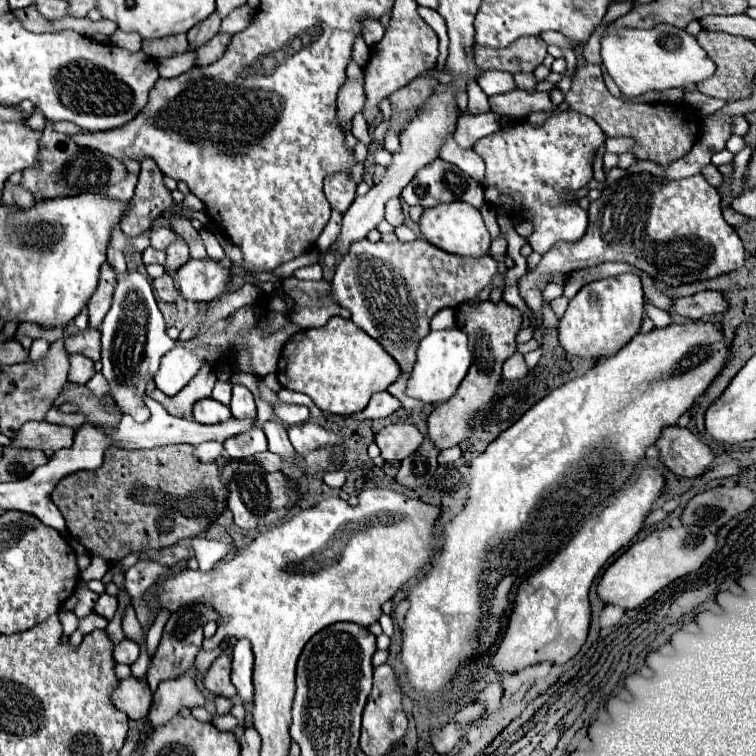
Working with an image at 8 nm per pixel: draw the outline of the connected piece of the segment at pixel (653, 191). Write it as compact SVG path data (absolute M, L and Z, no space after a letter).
M636 173L618 181L612 181L602 189L600 199L590 203L590 225L588 233L576 241L576 245L554 245L534 267L528 271L520 281L520 297L526 301L530 309L534 309L538 315L542 311L542 291L546 283L550 281L550 275L554 273L570 273L584 267L594 267L608 261L628 263L634 265L638 271L648 273L654 281L662 281L670 287L680 287L694 281L712 279L724 273L730 273L734 269L740 269L744 263L744 247L738 237L738 233L724 221L722 209L720 209L720 193L714 189L704 175L692 175L678 181L658 181L654 175L648 173Z

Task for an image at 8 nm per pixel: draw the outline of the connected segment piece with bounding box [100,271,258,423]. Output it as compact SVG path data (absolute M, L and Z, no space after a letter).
M138 271L128 273L124 279L118 279L112 307L110 307L108 315L104 317L104 321L100 325L100 333L102 333L102 365L104 365L102 375L108 381L108 393L112 395L116 405L126 415L130 415L138 423L144 423L144 421L150 419L150 411L148 411L148 407L144 403L146 385L158 373L160 359L162 359L162 355L166 351L170 351L172 347L176 346L195 349L206 345L208 349L218 349L218 347L224 347L224 345L232 343L234 335L240 329L252 327L256 321L258 321L256 309L252 305L248 305L248 307L238 309L230 317L230 327L228 327L228 331L224 335L212 335L212 337L200 337L188 341L172 341L166 335L164 319L162 319L162 313L158 309L156 301L154 301L150 281L144 275L140 275Z

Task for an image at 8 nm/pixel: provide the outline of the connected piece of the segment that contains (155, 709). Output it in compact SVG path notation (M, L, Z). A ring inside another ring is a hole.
M194 667L190 671L186 671L184 675L180 675L176 679L168 679L158 685L158 689L154 693L154 703L152 703L152 709L148 715L152 725L164 725L182 707L204 705L206 699L202 695L202 691L190 679L196 679ZM178 679L184 679L184 681L178 681Z

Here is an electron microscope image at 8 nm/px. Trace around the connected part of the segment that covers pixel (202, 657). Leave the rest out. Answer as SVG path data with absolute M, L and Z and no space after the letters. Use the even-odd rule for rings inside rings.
M216 647L216 649L212 649L212 651L202 649L202 651L198 653L198 657L196 657L196 669L198 669L198 671L206 671L206 669L212 665L212 661L214 661L222 651L224 651L224 649L220 649L220 647Z

